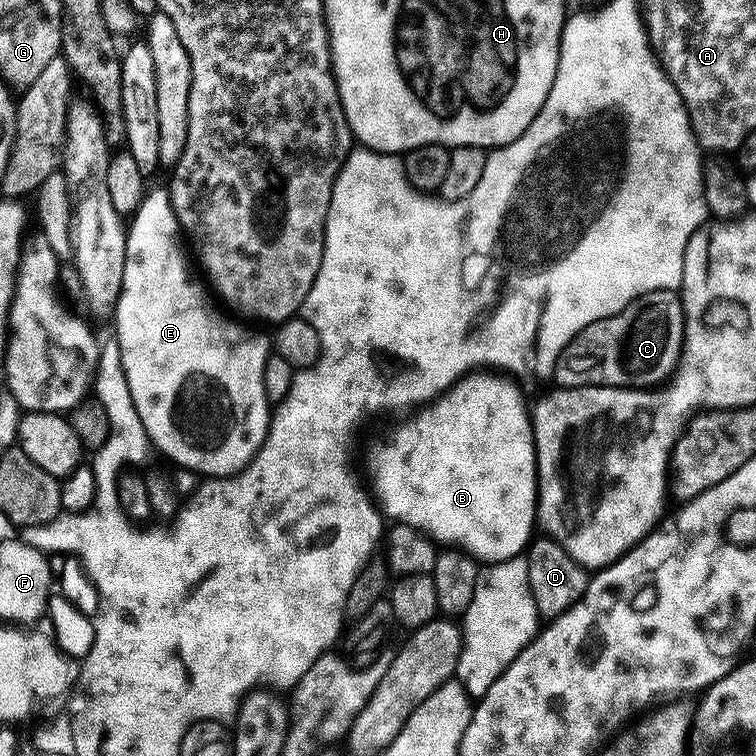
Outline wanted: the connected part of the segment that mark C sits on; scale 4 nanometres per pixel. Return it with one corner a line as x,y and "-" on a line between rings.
675,291
642,294
621,312
586,326
562,350
551,379
561,388
581,388
604,384
608,388
656,386
671,377
684,347
684,314
681,297

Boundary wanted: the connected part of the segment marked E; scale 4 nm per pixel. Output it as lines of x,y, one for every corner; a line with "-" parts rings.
149,187
144,194
144,200
136,207
136,211
134,215
131,217
132,225
127,225
126,235
124,237
124,249
126,250
126,262
124,263
124,273
122,274
122,286
120,287
120,296
116,299
116,306
114,309
114,315
116,315
116,333
114,333
114,339
116,341
116,345
120,348
120,357
122,358
122,370
126,374
126,382
130,386
130,398
134,398
134,410
138,410
138,418
142,418
142,426
146,430
146,434
148,435
151,447
153,449
156,448
161,452
164,456
169,456
170,459
173,460
174,463
177,464
180,468
189,468
192,472
197,472
198,475
204,476
203,478
231,478
241,472
244,471
245,468
251,464
252,460
255,459
257,452
259,452
260,447
264,444
264,439
268,437
268,426
270,423
270,405
268,399
266,398
266,389
264,389
264,367
266,366
266,362
268,361
268,357
270,355
270,340
263,336
260,332
255,332
255,327
245,326
243,323
237,322
231,315
223,316
222,313
216,309
217,301
213,299
210,295
209,289
205,287
203,283
199,284
198,281
195,280
194,277
188,273
188,256
189,253
186,251
184,253
184,248
180,245
181,237
178,233
181,231
180,223
178,222
178,218
174,214
174,210
172,209
172,198
167,187
164,188
152,188

